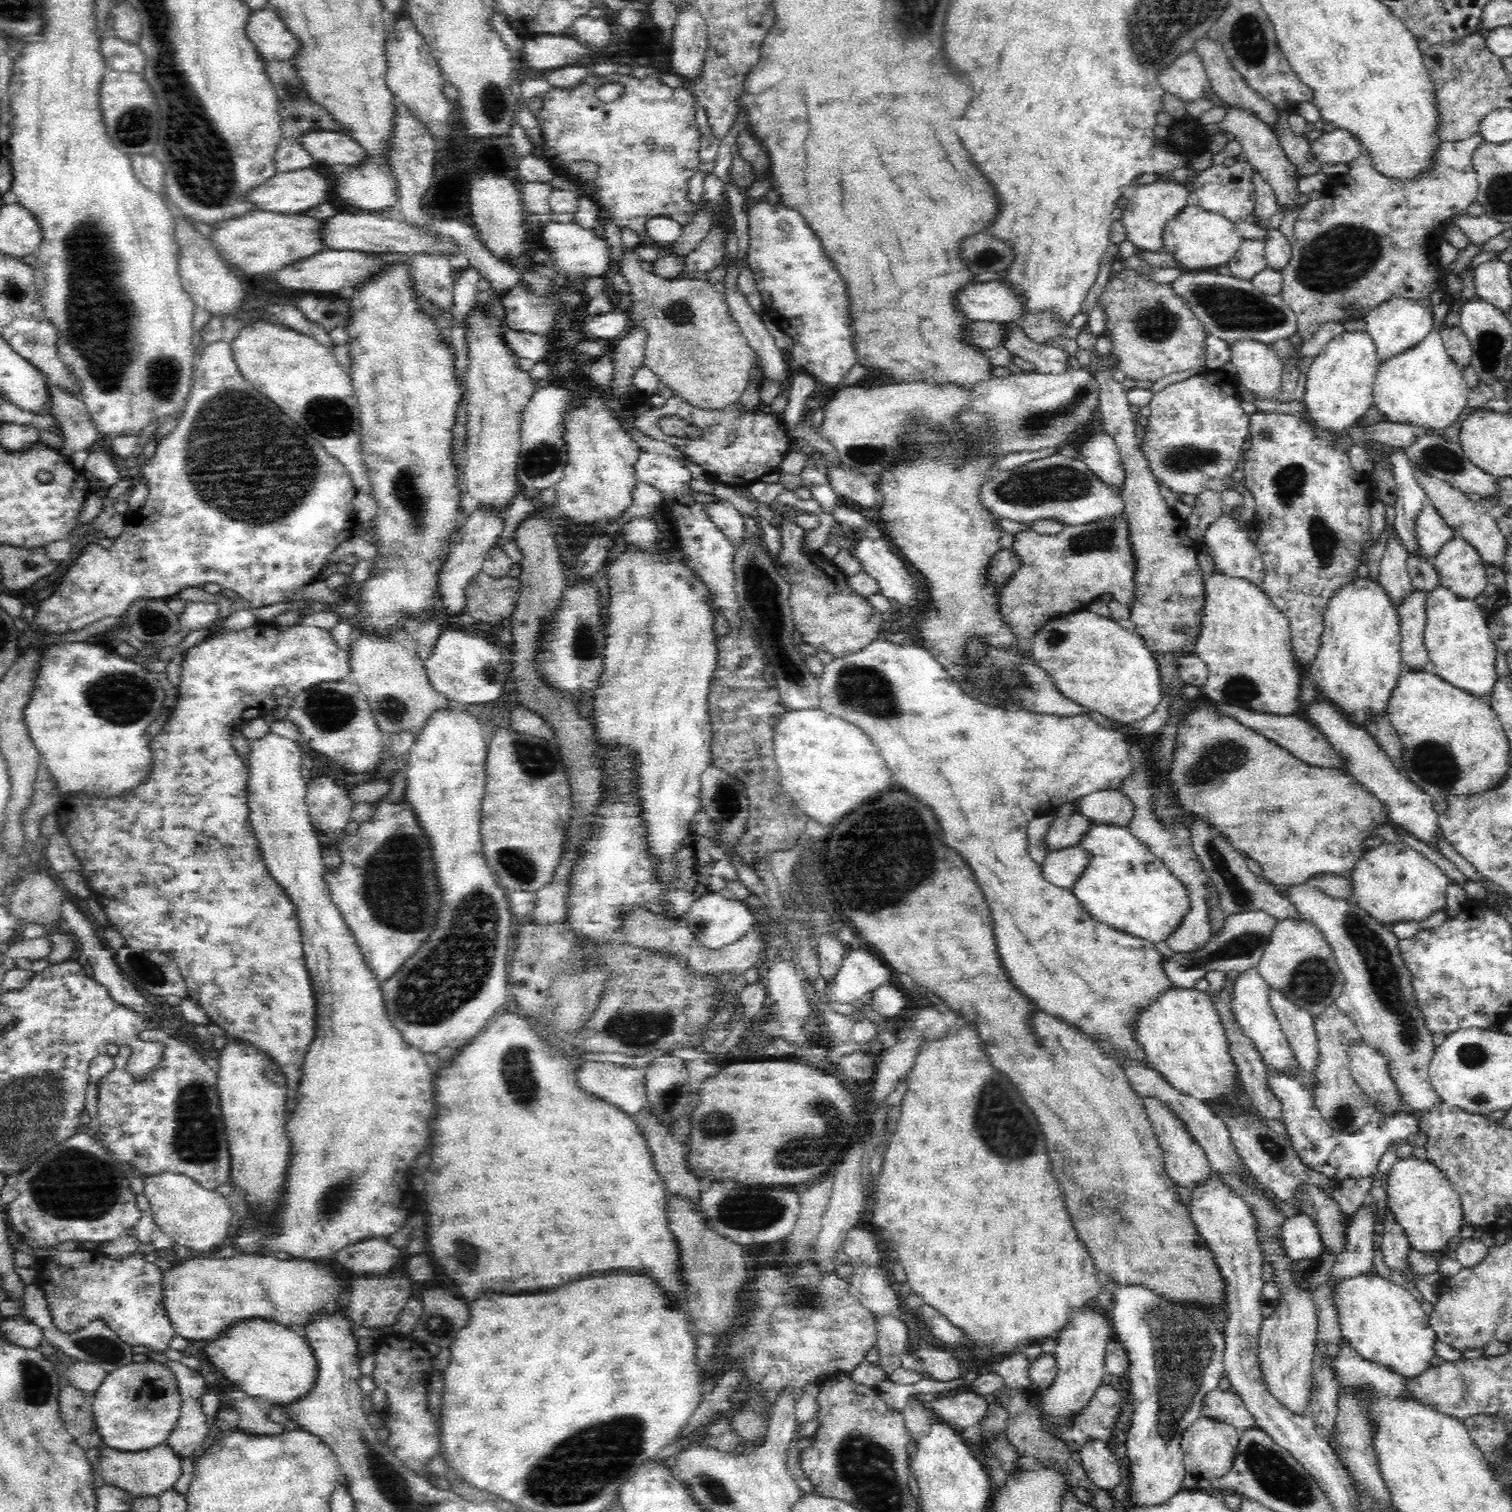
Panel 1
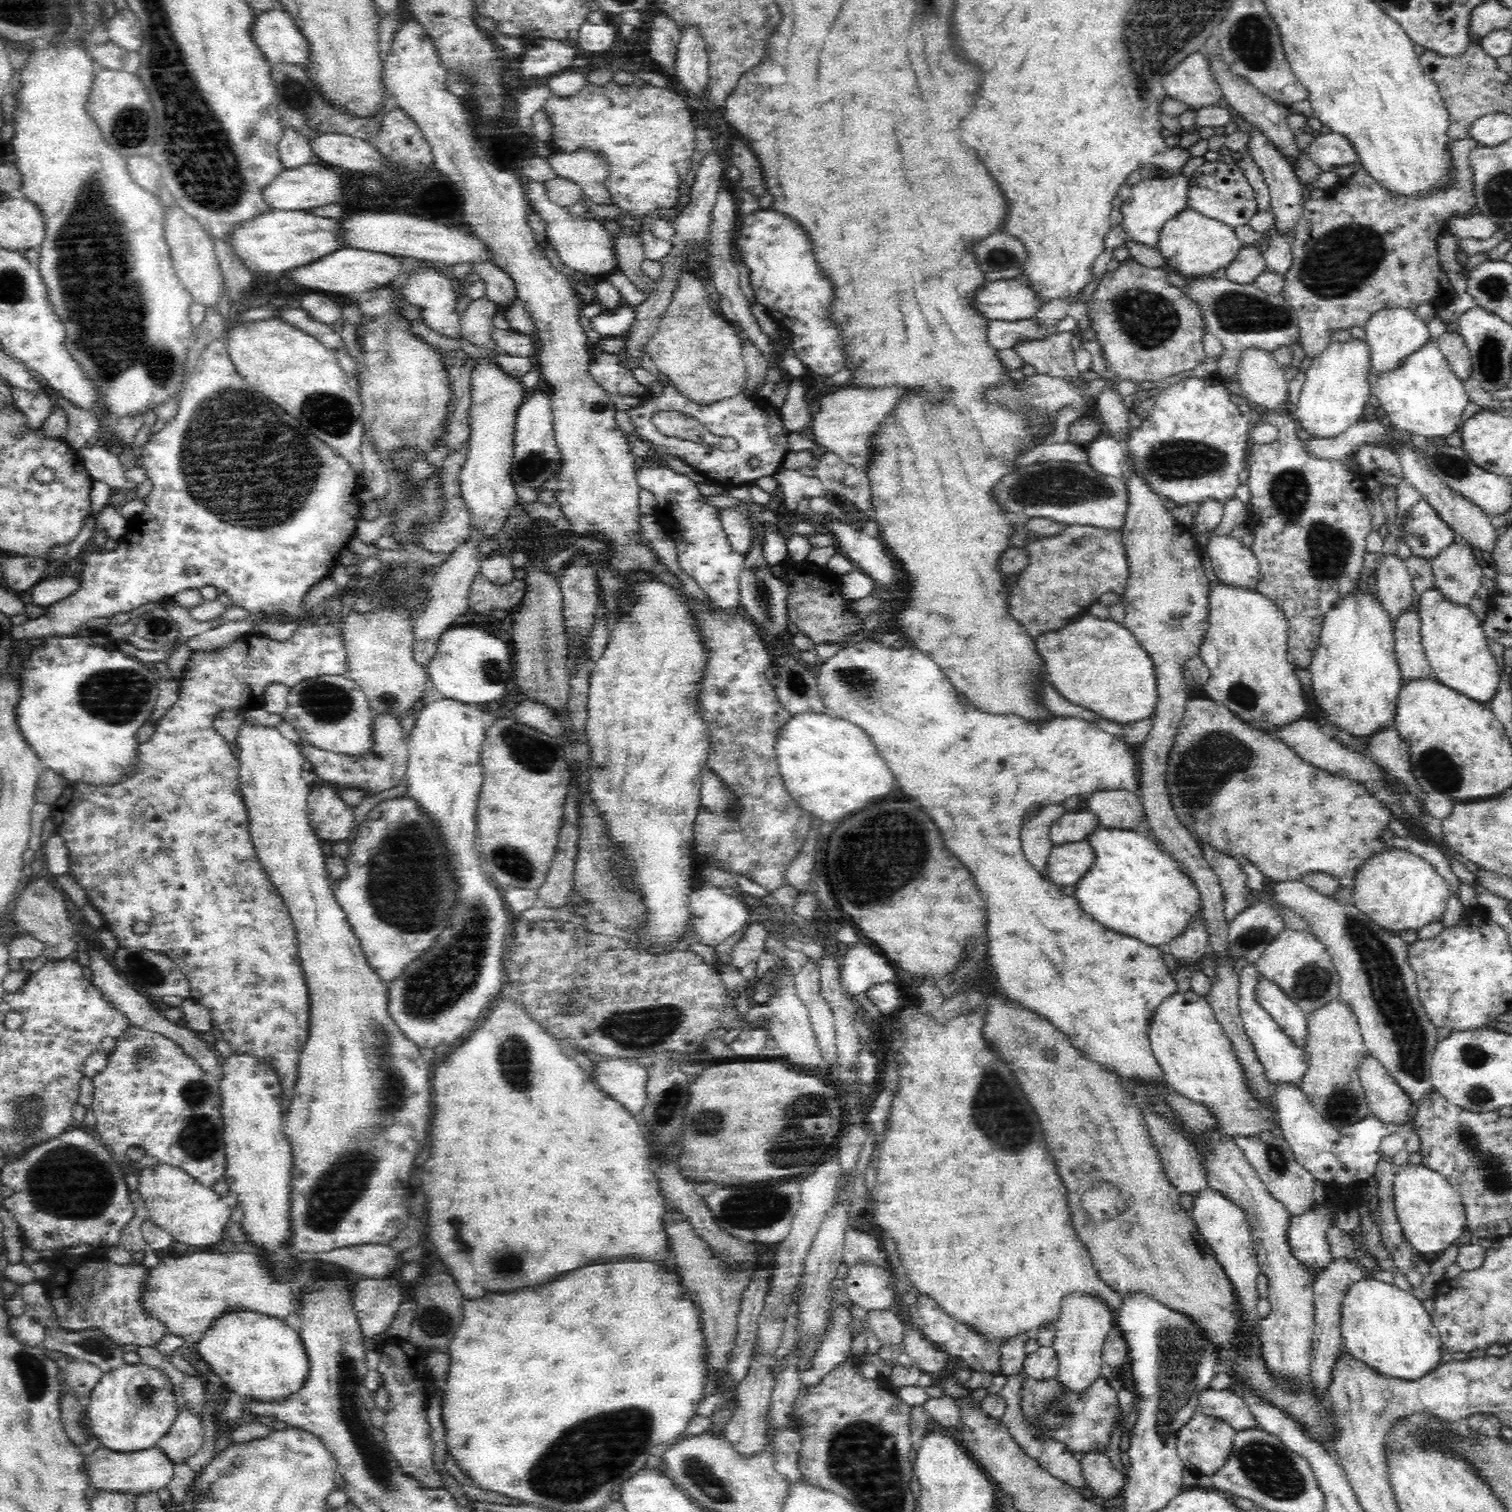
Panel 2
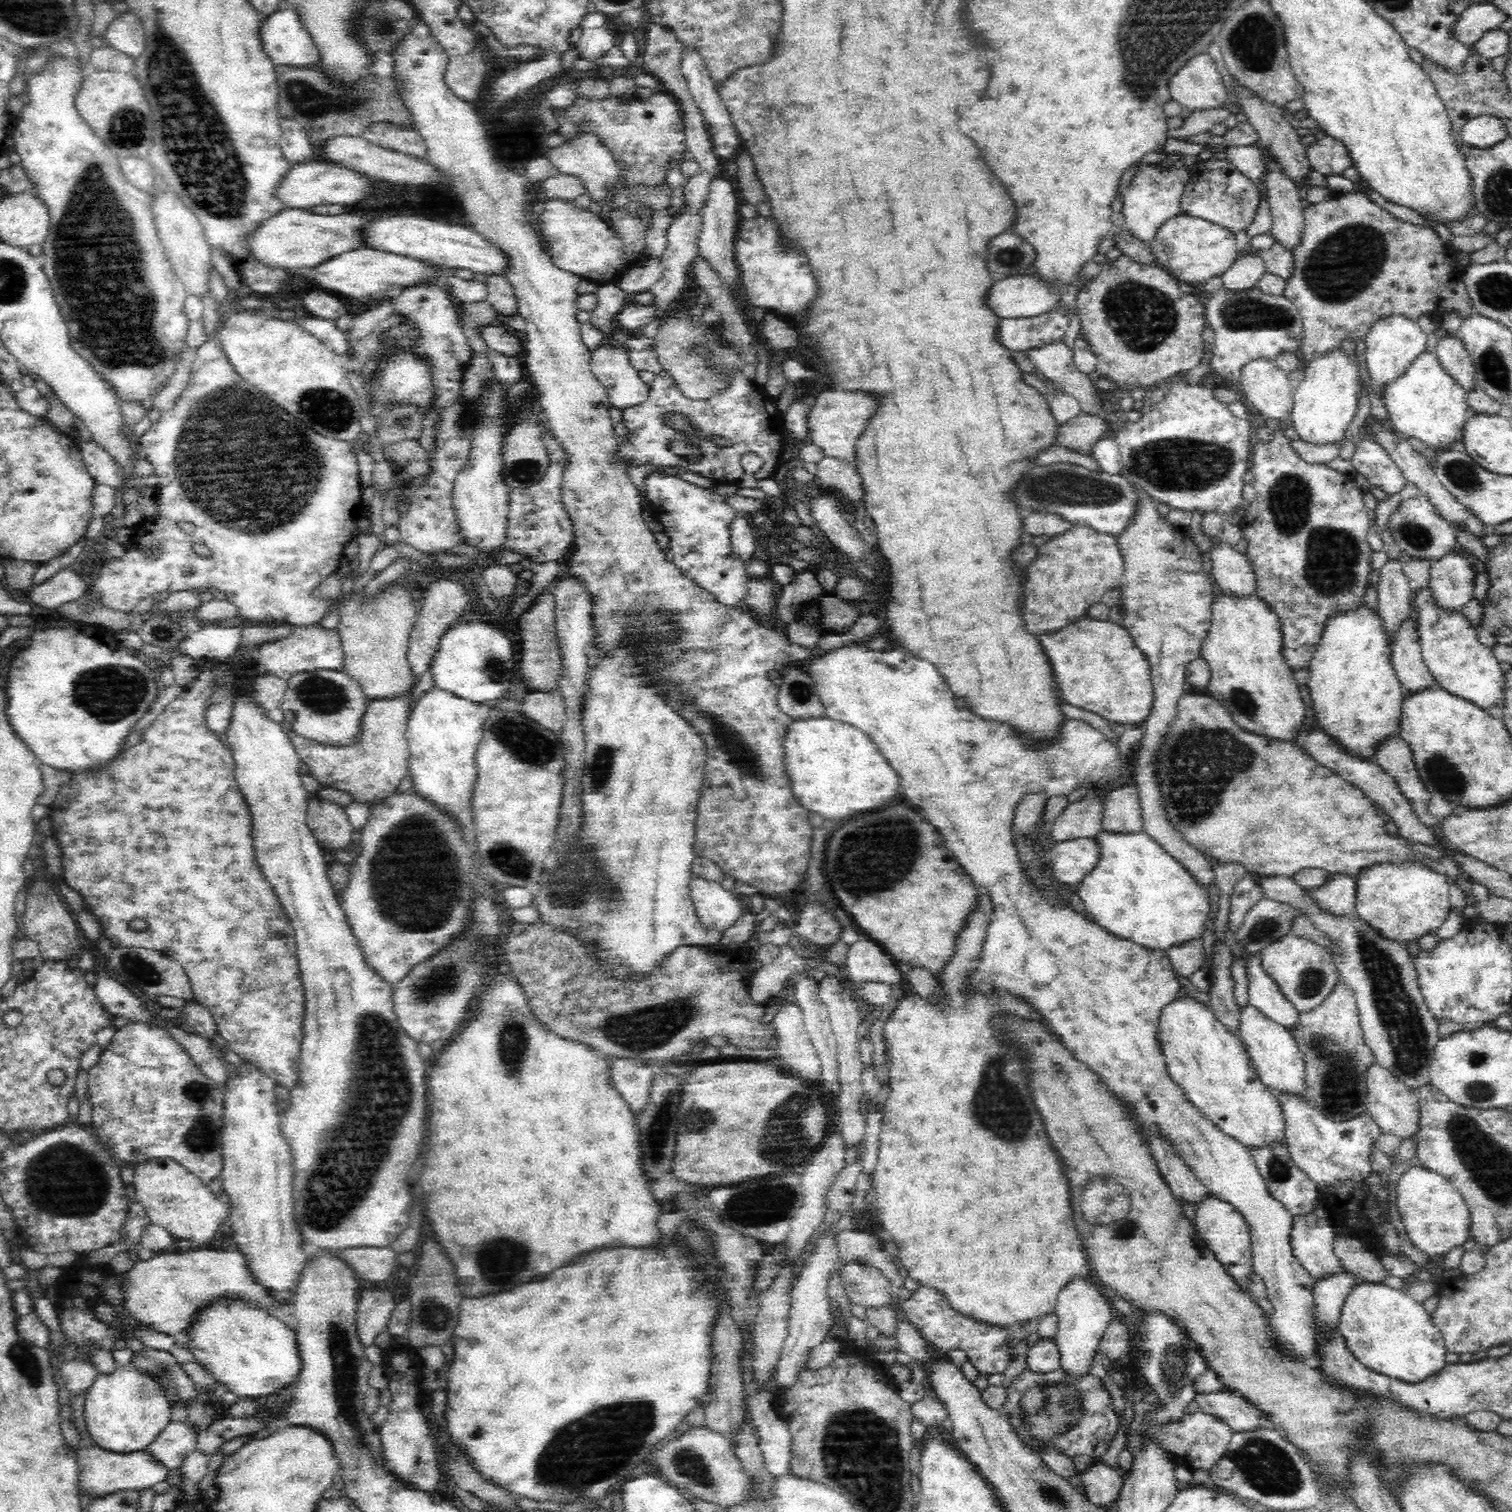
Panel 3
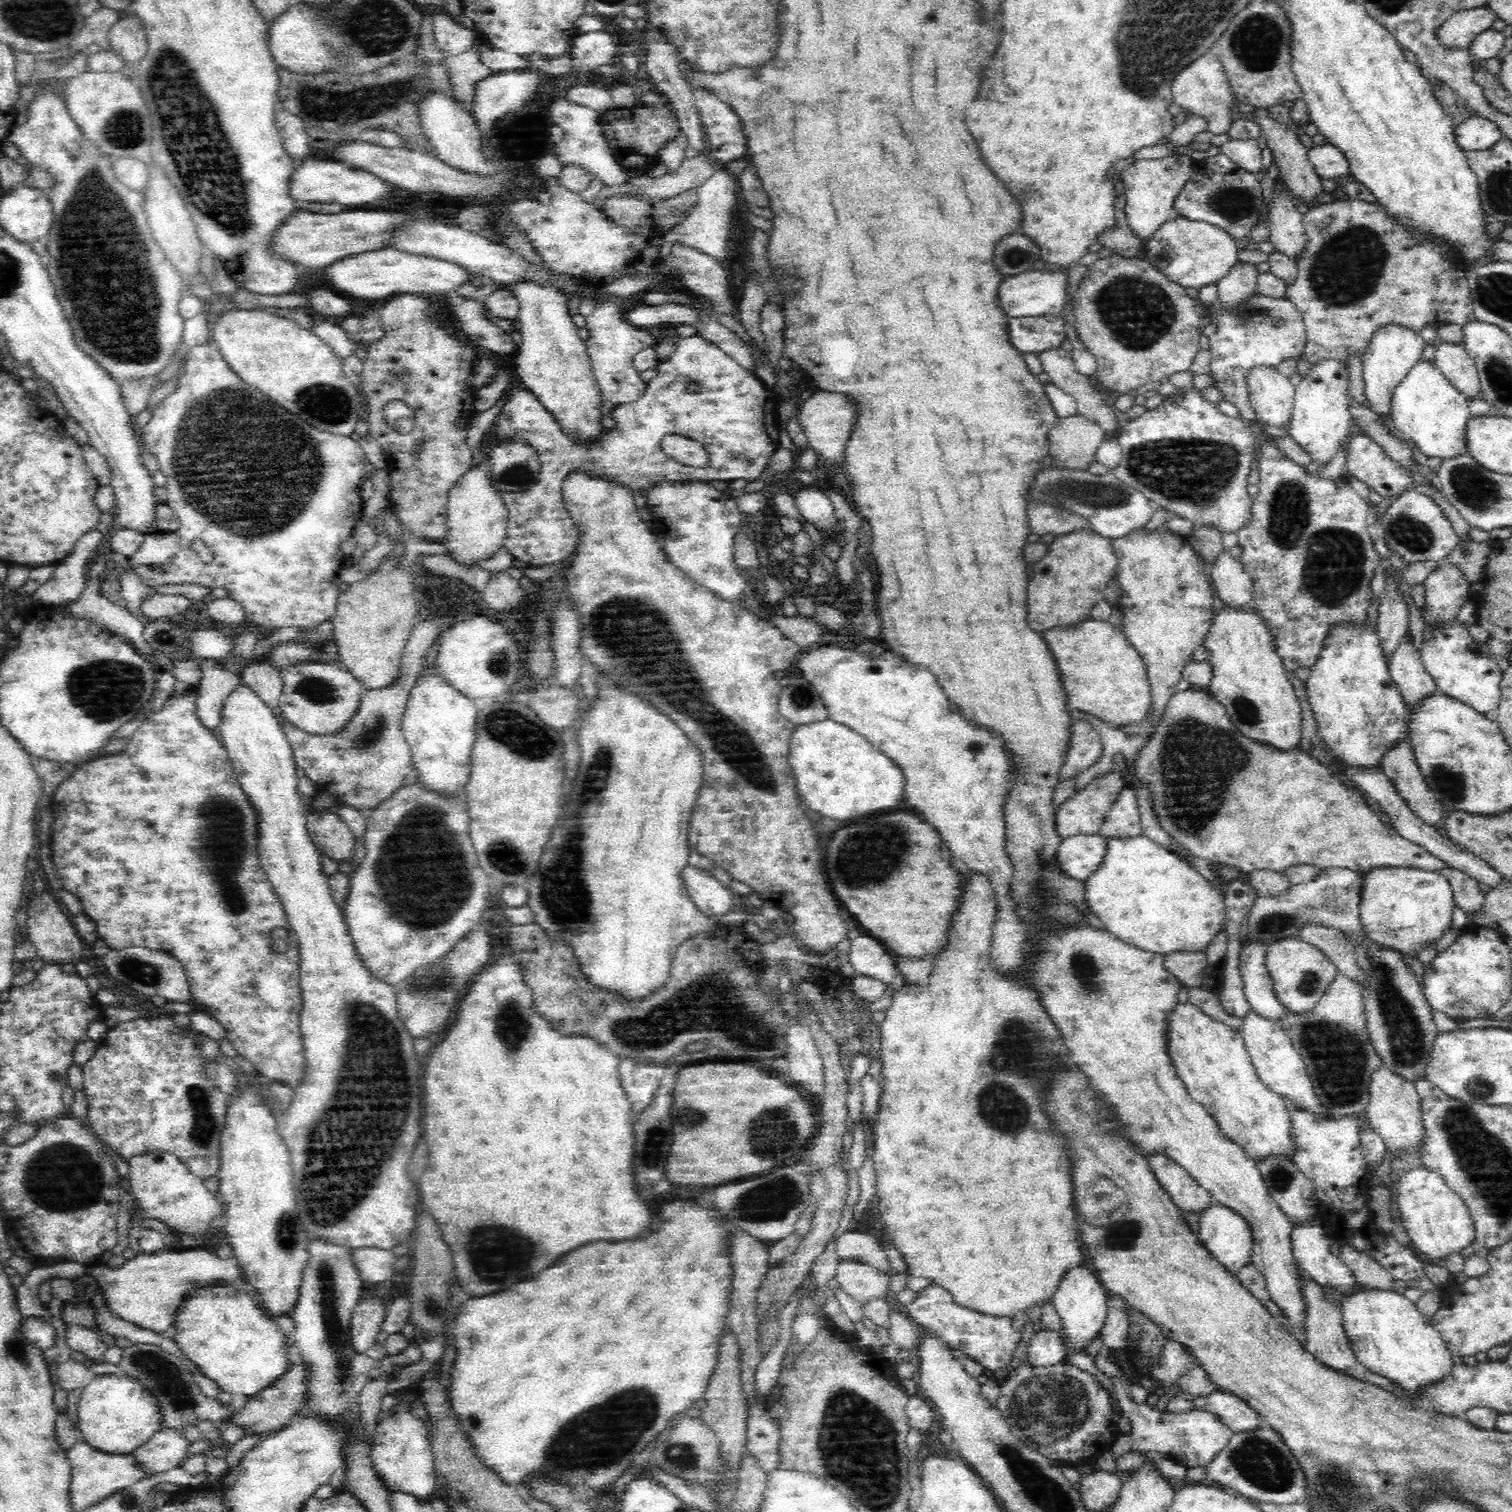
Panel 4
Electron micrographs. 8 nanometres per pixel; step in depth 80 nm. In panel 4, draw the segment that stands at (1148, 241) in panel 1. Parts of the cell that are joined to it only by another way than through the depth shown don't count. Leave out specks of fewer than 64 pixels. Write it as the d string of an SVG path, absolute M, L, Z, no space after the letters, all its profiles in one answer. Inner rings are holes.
M1184 154L1176 156L1164 155L1157 159L1136 159L1125 170L1115 174L1122 179L1125 188L1126 203L1124 212L1127 216L1127 224L1137 237L1142 240L1150 238L1162 224L1168 221L1168 215L1172 212L1175 196L1180 194L1182 187L1193 175L1194 159Z

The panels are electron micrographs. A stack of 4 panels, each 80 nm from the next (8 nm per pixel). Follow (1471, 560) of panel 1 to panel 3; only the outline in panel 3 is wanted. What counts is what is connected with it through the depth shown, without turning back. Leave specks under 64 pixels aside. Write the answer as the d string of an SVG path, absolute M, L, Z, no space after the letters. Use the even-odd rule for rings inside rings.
M1451 551L1433 562L1427 587L1438 608L1445 613L1458 613L1474 598L1475 578L1470 563Z

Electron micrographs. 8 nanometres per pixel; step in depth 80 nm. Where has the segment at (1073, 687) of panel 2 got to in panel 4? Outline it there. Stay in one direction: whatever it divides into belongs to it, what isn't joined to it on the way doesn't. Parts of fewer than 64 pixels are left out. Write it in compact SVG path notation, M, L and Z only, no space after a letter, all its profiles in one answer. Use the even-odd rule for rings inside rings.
M1089 618L1076 625L1053 626L1050 630L1044 630L1044 638L1052 646L1050 650L1056 657L1062 681L1068 690L1070 711L1081 711L1096 717L1098 721L1104 722L1106 725L1124 730L1129 724L1140 722L1149 716L1152 710L1152 698L1147 666L1140 653L1132 648L1121 627L1114 626L1109 621Z

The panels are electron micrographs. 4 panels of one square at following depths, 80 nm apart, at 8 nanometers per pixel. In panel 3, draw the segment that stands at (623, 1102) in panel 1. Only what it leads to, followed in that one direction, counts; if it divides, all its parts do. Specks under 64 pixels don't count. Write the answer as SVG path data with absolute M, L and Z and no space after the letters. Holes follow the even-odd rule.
M614 1058L612 1082L635 1114L648 1104L650 1086L656 1072L657 1068L650 1063L641 1063L629 1058Z

